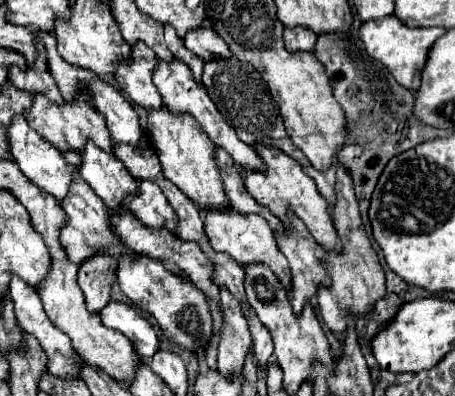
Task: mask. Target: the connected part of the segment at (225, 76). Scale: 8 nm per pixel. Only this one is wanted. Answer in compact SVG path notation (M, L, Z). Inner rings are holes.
M231 58L231 60L211 60L211 62L205 62L205 68L203 68L203 84L209 92L209 98L215 102L215 106L219 108L219 112L223 114L223 118L235 128L237 136L249 144L249 146L271 146L271 148L277 148L281 152L285 152L287 156L295 158L307 176L311 176L317 184L317 190L319 194L327 200L327 204L333 208L335 206L335 172L337 168L331 166L327 172L315 172L315 168L309 164L309 160L305 158L305 154L291 142L285 126L283 126L283 118L279 114L279 106L275 104L267 84L263 82L261 74L255 72L255 68L249 64L249 62L241 62L237 58Z

